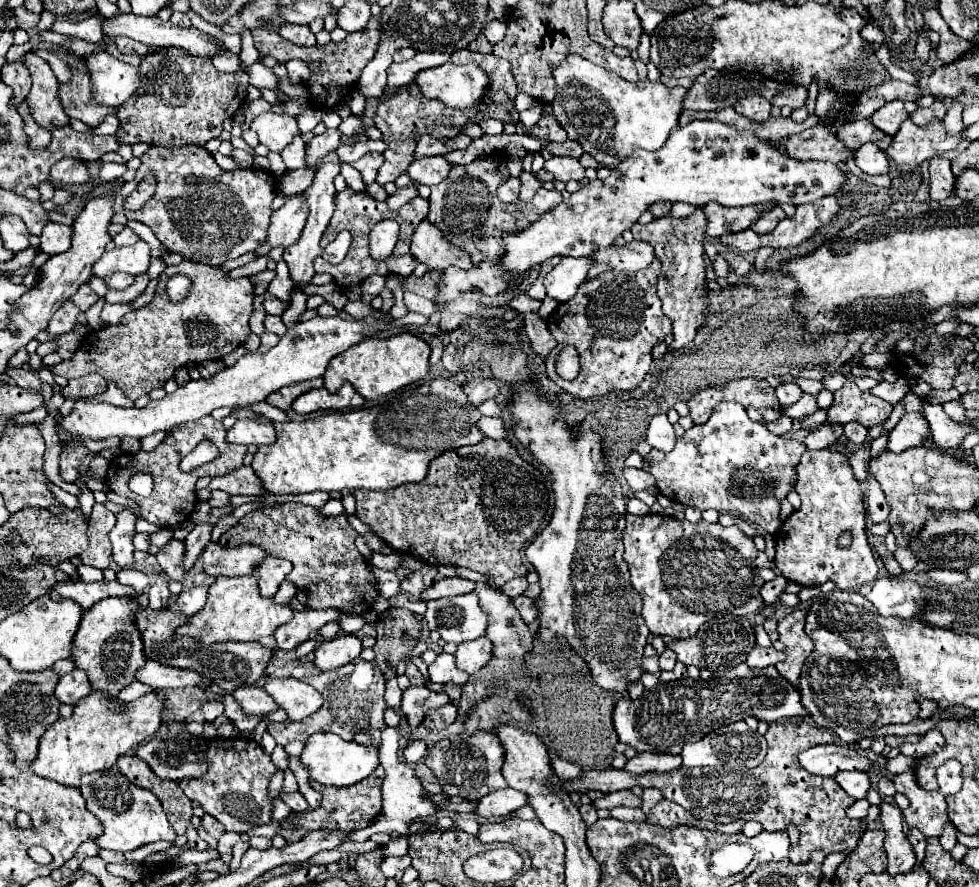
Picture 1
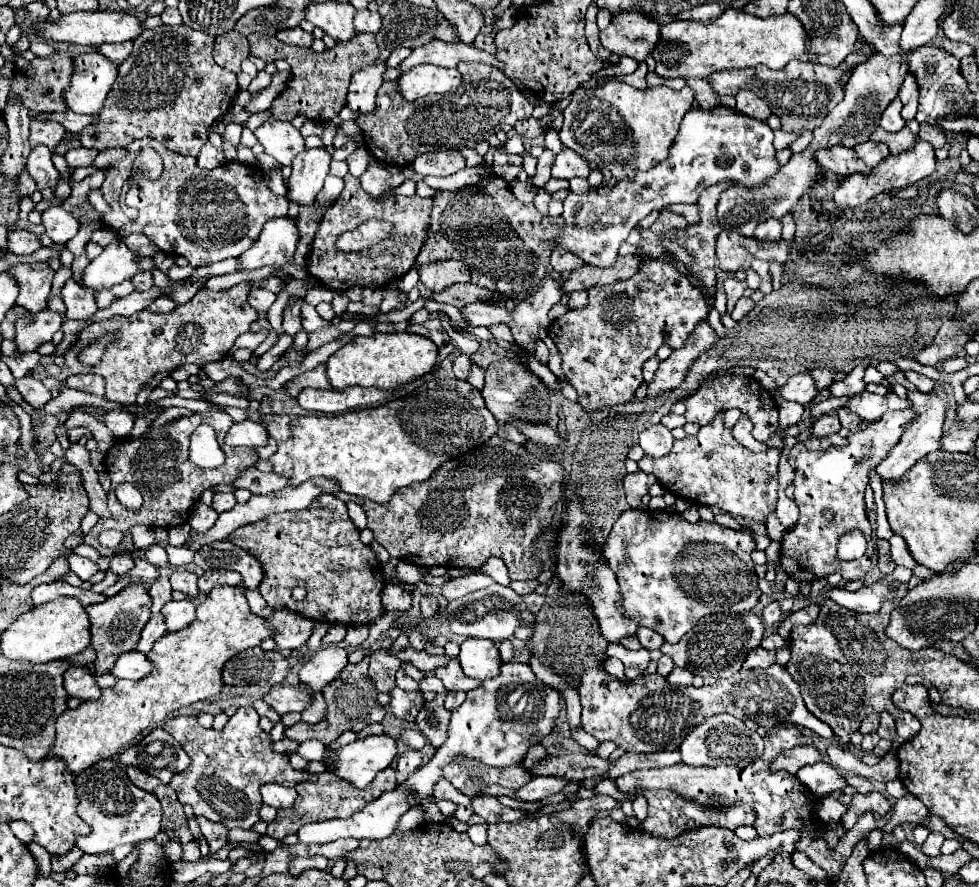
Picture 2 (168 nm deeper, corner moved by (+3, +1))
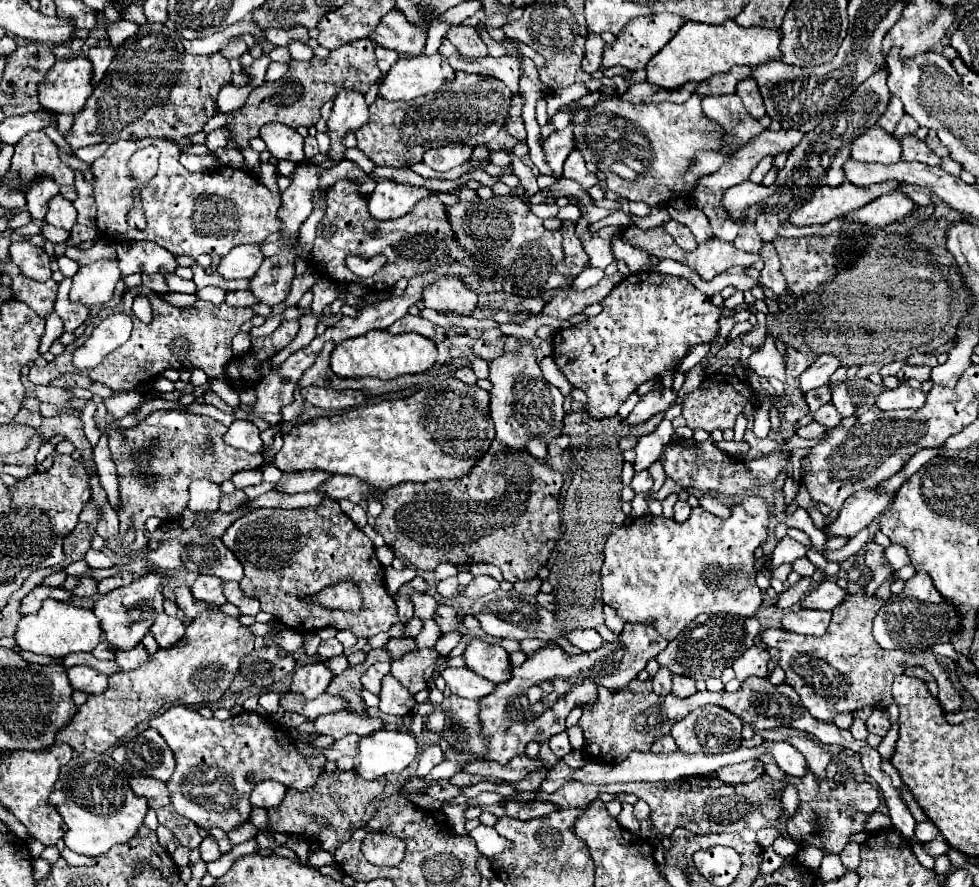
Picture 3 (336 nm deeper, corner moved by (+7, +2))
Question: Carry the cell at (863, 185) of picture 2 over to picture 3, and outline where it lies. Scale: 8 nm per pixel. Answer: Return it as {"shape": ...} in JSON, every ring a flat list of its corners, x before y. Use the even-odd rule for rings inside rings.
{"shape":[[843,182,841,186,821,186,815,190,811,200,807,200,797,212,789,214,787,222,793,226,811,226,811,224,827,224,835,218,843,218,863,204,897,190,897,182,883,182,873,186,855,186,851,182]]}

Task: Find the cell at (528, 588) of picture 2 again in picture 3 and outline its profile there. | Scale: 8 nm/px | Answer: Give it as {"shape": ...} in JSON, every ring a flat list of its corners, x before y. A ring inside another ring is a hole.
{"shape":[[539,578,529,580,529,582,517,582,517,584,513,584,513,588,519,594,531,594,531,596,537,596,539,594,539,586,541,586,541,580]]}

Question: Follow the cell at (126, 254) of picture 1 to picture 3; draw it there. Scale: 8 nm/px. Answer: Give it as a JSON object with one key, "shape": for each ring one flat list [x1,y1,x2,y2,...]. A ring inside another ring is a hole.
{"shape":[[99,260,81,266,79,272,73,276,73,288,69,292,69,300,79,302,87,308,105,304,113,298,113,290,119,278,121,272,115,260]]}

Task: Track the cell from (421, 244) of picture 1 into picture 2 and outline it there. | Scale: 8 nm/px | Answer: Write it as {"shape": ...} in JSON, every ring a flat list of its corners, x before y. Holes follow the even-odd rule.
{"shape":[[455,259,431,261,427,265,417,265,417,271,421,275,423,285,429,291,441,291,447,285,469,281,469,269,461,261,455,261]]}

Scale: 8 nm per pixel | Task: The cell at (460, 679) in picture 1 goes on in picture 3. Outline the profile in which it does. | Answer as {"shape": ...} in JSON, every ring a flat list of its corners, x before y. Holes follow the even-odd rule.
{"shape":[[447,668,441,676,445,678,451,692,455,696,461,696,461,698,479,700,479,698,491,694,495,690,495,686,497,686,491,680,483,680,483,676,471,672,469,668]]}

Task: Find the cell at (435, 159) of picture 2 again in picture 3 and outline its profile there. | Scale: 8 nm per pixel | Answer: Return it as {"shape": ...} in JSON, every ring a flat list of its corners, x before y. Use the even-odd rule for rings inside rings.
{"shape":[[447,144,441,148,427,150,423,156,423,162,433,170,445,172,459,164,465,164,471,158,471,154,473,154,473,146,469,144]]}

